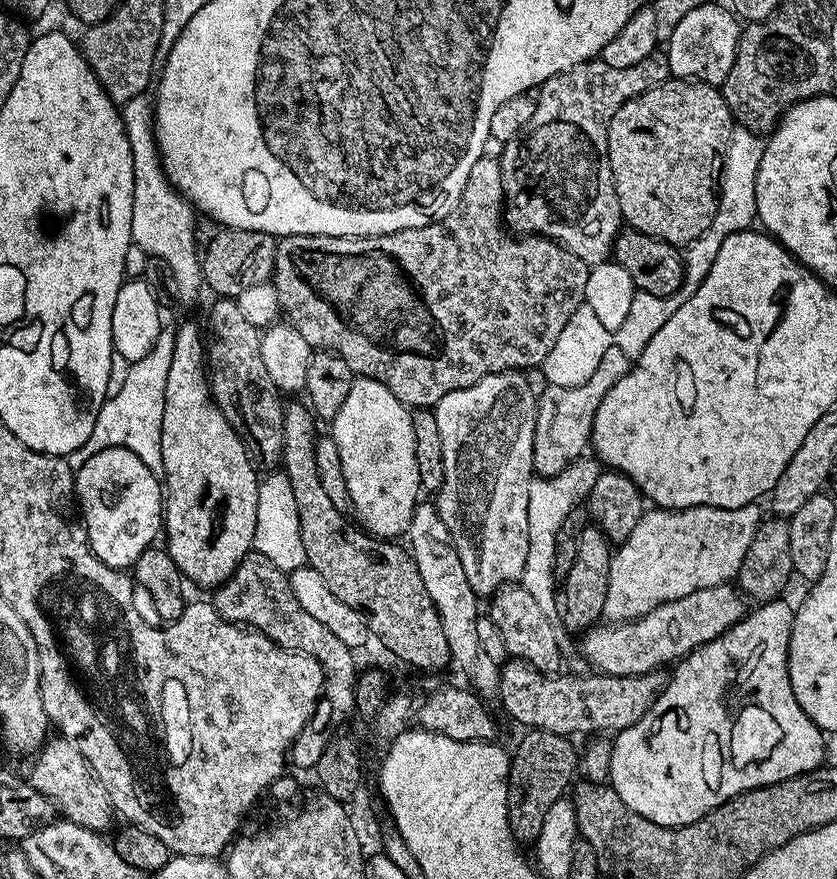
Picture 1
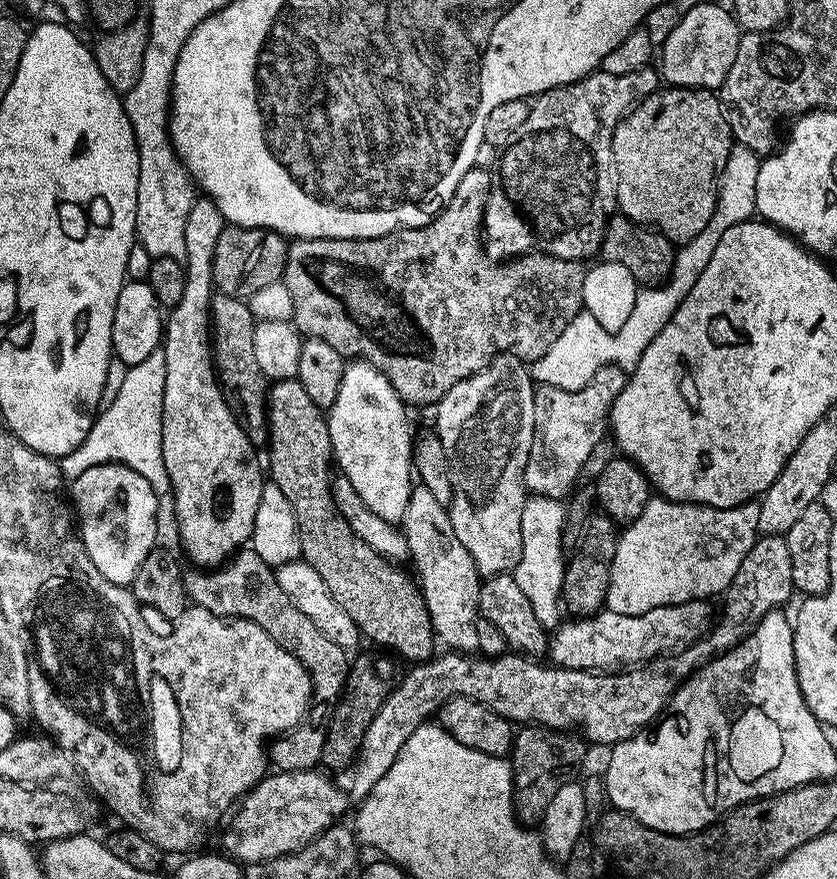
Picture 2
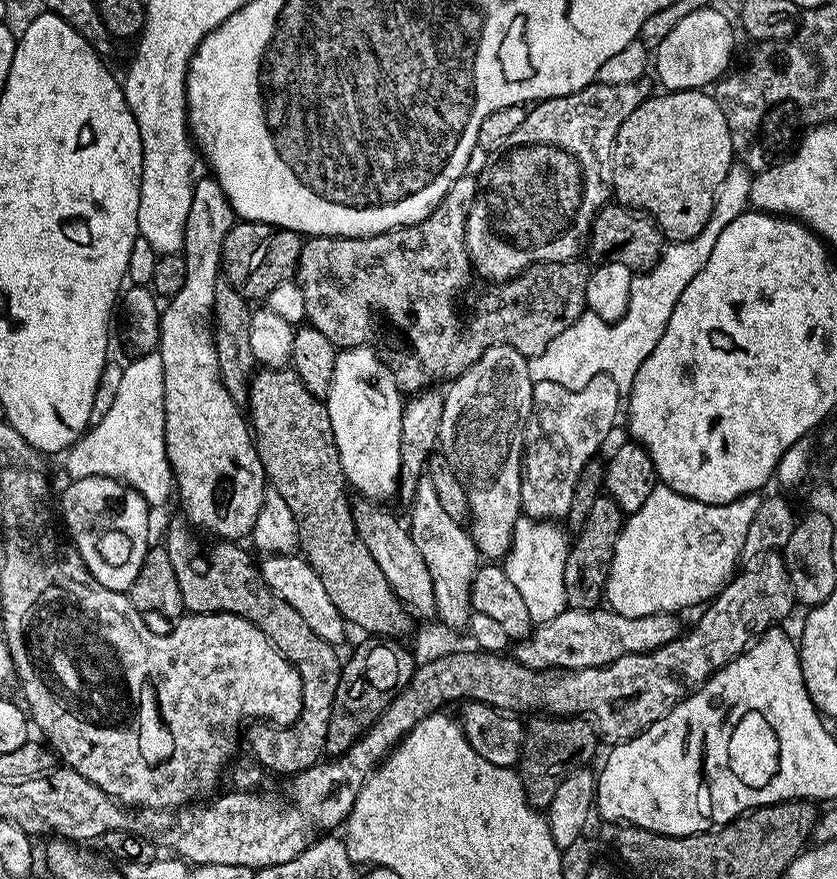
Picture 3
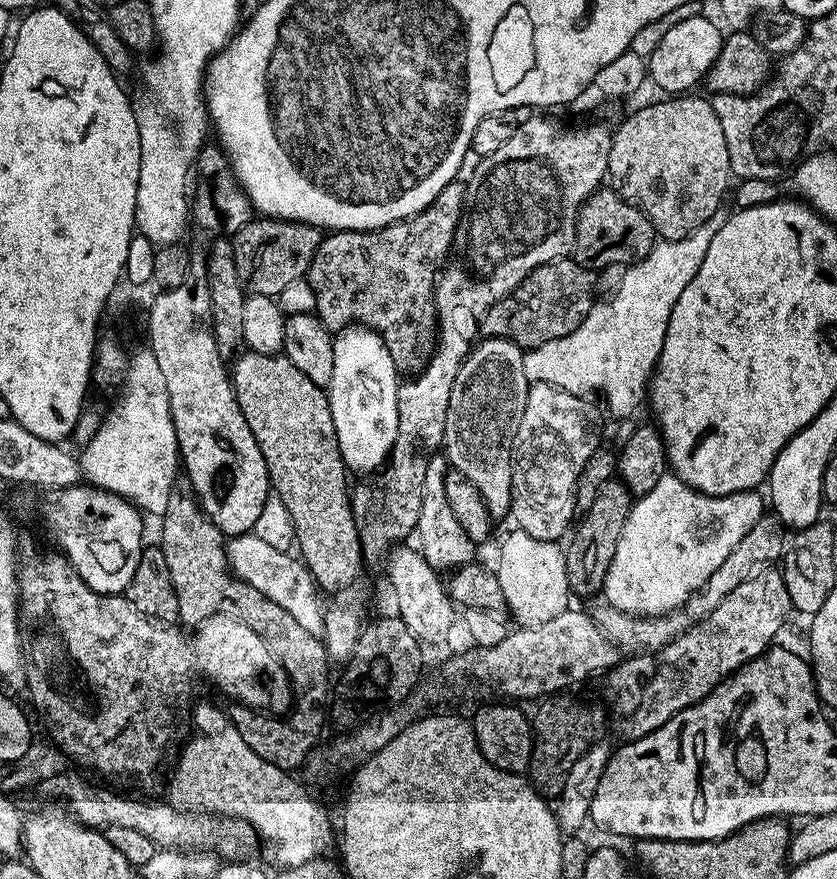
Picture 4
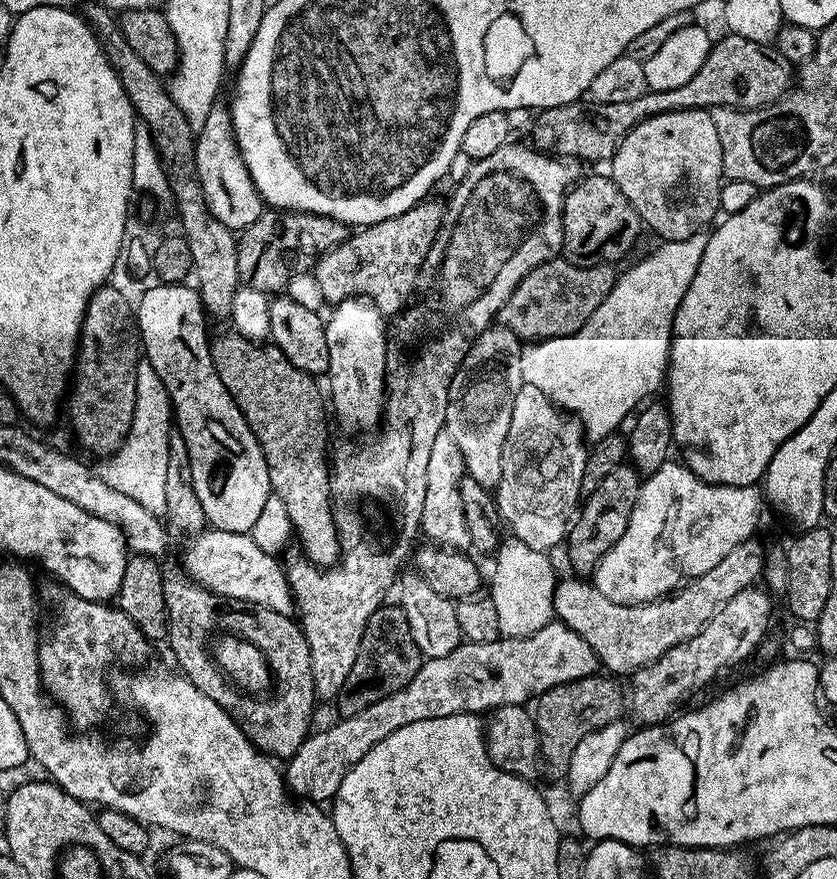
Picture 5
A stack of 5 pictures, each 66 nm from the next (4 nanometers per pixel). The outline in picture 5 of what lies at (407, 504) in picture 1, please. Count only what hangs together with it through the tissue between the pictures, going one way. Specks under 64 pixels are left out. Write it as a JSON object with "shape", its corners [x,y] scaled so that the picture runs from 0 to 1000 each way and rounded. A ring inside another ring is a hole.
{"shape":[[[422,339],[411,341],[395,352],[397,361],[391,361],[387,374],[389,375],[389,395],[394,398],[394,412],[392,413],[391,431],[397,431],[397,455],[394,451],[394,460],[401,463],[401,469],[406,472],[406,478],[416,487],[444,487],[448,488],[455,481],[459,472],[459,457],[461,454],[461,443],[459,440],[459,418],[461,416],[461,403],[464,402],[465,383],[461,381],[461,369],[459,373],[460,361],[449,352],[449,347],[438,339]]]}

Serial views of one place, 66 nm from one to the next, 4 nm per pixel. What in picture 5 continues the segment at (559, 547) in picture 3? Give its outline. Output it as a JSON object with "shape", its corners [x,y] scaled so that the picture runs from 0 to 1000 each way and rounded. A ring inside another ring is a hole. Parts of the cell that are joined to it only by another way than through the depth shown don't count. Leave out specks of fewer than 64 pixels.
{"shape":[[[607,612],[593,625],[590,636],[593,636],[593,647],[588,651],[585,681],[590,694],[595,694],[595,712],[599,725],[632,724],[648,717],[648,712],[661,709],[667,654],[664,655],[658,639],[655,638],[656,629],[633,626],[633,621],[628,621],[622,614]]]}

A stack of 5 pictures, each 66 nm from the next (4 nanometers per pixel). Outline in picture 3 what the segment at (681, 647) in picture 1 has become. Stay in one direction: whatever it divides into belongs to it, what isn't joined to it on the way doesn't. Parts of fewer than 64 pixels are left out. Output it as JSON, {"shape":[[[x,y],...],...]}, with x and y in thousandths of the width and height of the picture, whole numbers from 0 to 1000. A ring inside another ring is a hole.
{"shape":[[[713,689],[706,694],[700,692],[679,692],[667,703],[657,703],[651,710],[644,711],[636,722],[628,728],[622,728],[615,734],[614,750],[630,760],[642,762],[673,762],[689,765],[697,760],[717,760],[720,755],[732,755],[740,746],[753,742],[780,742],[783,737],[796,735],[802,728],[814,722],[815,713],[806,700],[800,696],[787,696],[780,701],[767,703],[748,703],[743,699],[723,694]]]}

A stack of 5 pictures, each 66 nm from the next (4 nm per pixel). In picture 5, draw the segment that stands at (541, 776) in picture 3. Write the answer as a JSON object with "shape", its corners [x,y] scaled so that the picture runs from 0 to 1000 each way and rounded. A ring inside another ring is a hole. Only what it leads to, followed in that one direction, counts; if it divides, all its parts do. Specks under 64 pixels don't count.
{"shape":[[[726,767],[701,769],[686,776],[676,776],[671,780],[662,780],[662,785],[652,785],[646,792],[640,793],[640,834],[645,841],[645,863],[651,879],[655,877],[659,883],[677,884],[681,861],[691,850],[691,844],[695,844],[700,835],[747,813],[748,783],[736,774],[740,772]]]}

